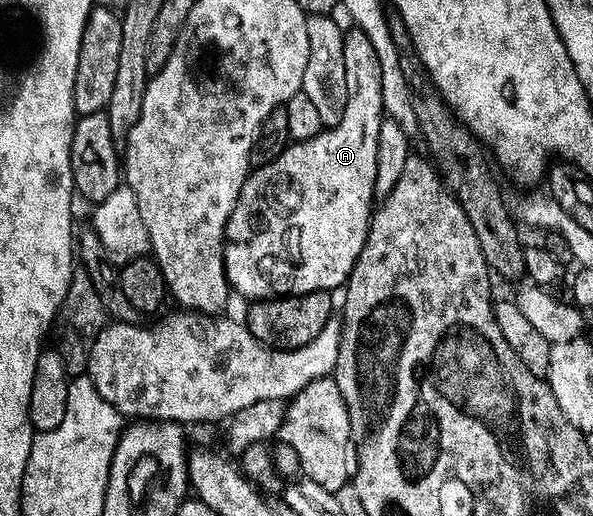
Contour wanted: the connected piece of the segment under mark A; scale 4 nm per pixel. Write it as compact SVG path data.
M351 26L343 33L343 49L345 50L345 86L347 87L347 105L345 114L341 114L341 122L330 125L318 136L308 140L300 140L288 144L287 149L276 160L268 164L260 164L248 175L243 183L241 194L233 206L233 214L227 223L227 231L223 242L223 266L227 273L227 283L243 296L248 296L248 301L269 300L281 296L300 296L310 292L330 293L331 288L342 289L351 276L353 266L359 260L361 250L367 241L367 231L371 229L373 203L376 199L375 179L377 178L377 134L381 130L385 113L381 102L381 65L373 45L369 42L365 30Z

